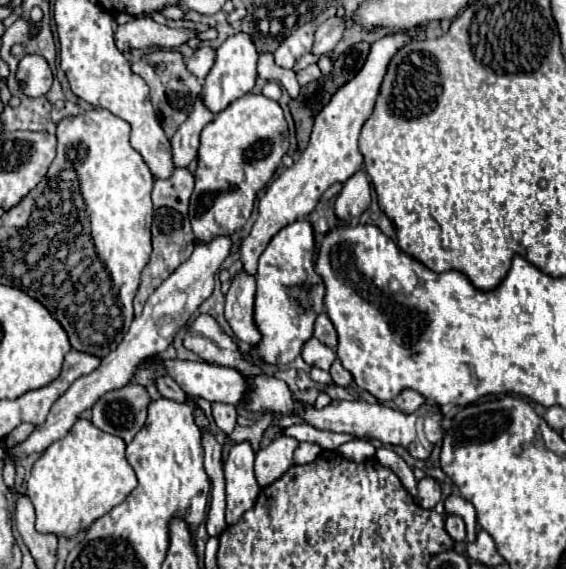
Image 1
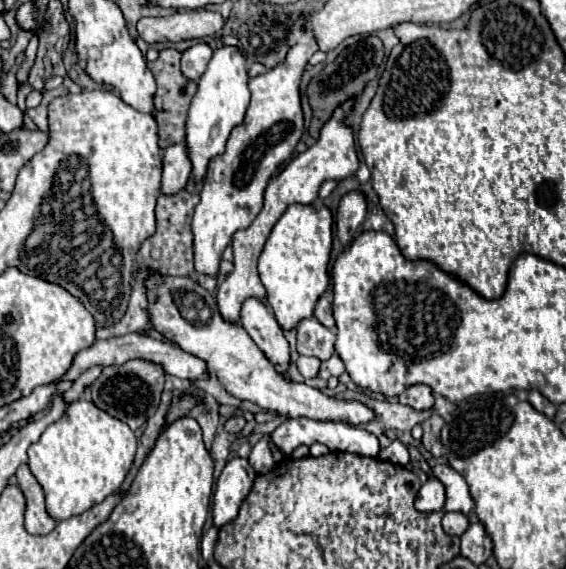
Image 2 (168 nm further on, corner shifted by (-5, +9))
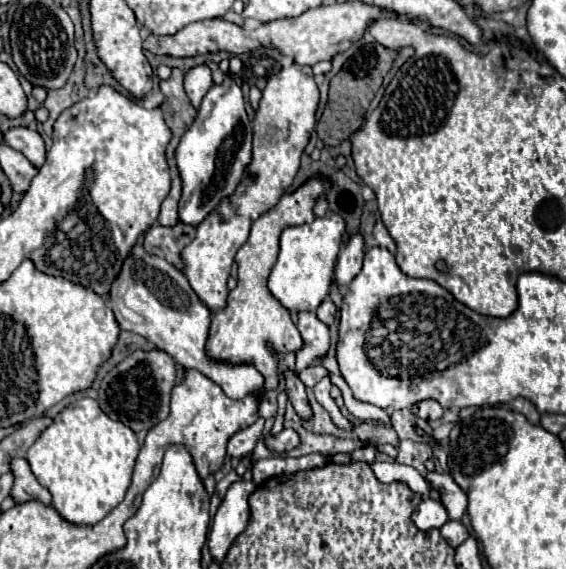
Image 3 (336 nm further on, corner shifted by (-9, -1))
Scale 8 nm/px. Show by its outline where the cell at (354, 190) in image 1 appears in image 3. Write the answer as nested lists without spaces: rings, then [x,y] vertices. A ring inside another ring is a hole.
[[[357,234],[351,236],[351,240],[339,252],[335,264],[335,276],[333,276],[337,288],[345,288],[359,274],[361,262],[363,262],[363,238],[361,234]]]

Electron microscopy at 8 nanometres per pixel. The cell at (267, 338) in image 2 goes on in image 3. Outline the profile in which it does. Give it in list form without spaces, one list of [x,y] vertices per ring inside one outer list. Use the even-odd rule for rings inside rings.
[[[293,372],[285,374],[285,390],[289,394],[289,400],[291,400],[297,416],[301,420],[311,420],[313,418],[313,412],[311,412],[307,394],[305,394],[305,386],[303,386],[303,382]]]

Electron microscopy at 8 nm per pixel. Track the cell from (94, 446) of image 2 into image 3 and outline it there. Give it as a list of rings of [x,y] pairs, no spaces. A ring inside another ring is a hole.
[[[79,398],[53,418],[29,446],[25,458],[37,482],[53,494],[57,512],[73,524],[89,526],[103,520],[123,500],[137,454],[139,442],[129,426],[107,418],[97,400]]]

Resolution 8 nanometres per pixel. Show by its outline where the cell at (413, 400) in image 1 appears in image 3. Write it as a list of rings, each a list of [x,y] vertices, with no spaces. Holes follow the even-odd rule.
[[[423,400],[413,406],[413,412],[425,420],[439,420],[443,416],[443,408],[437,400]]]

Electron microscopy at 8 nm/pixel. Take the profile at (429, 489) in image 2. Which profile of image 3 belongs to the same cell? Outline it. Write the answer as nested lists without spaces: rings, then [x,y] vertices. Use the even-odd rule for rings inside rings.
[[[425,498],[413,512],[411,520],[415,522],[415,526],[419,530],[431,530],[431,528],[441,528],[449,518],[447,518],[447,510],[439,500],[433,498]]]

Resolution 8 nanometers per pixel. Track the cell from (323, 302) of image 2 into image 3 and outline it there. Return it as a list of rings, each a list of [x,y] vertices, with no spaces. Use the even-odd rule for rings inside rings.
[[[327,296],[323,302],[321,302],[321,306],[317,308],[317,318],[323,322],[323,324],[331,324],[333,320],[335,320],[335,314],[337,314],[337,308],[335,308],[335,304],[331,302],[331,298]]]

